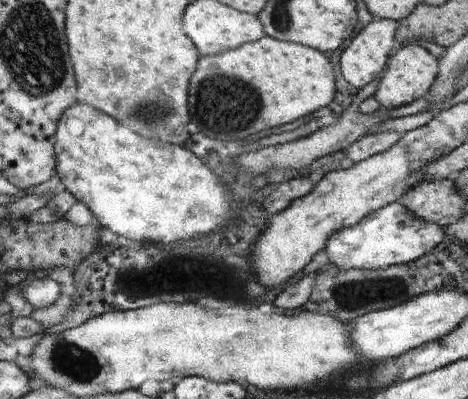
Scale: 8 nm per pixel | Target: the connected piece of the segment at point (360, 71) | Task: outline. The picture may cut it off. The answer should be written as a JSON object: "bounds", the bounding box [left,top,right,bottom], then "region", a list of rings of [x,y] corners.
{"bounds":[339,19,400,89],"region":[[[374,19],[367,24],[340,56],[339,64],[344,80],[347,80],[354,88],[361,89],[380,78],[392,47],[397,45],[396,32],[399,26],[400,23],[392,19]]]}

